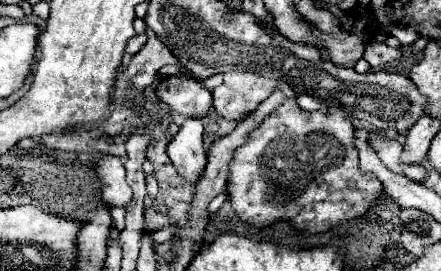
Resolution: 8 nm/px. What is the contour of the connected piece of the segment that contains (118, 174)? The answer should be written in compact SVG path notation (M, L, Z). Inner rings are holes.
M104 155L94 161L94 171L102 185L102 199L112 207L124 207L132 199L132 191L126 183L126 171L120 157Z

